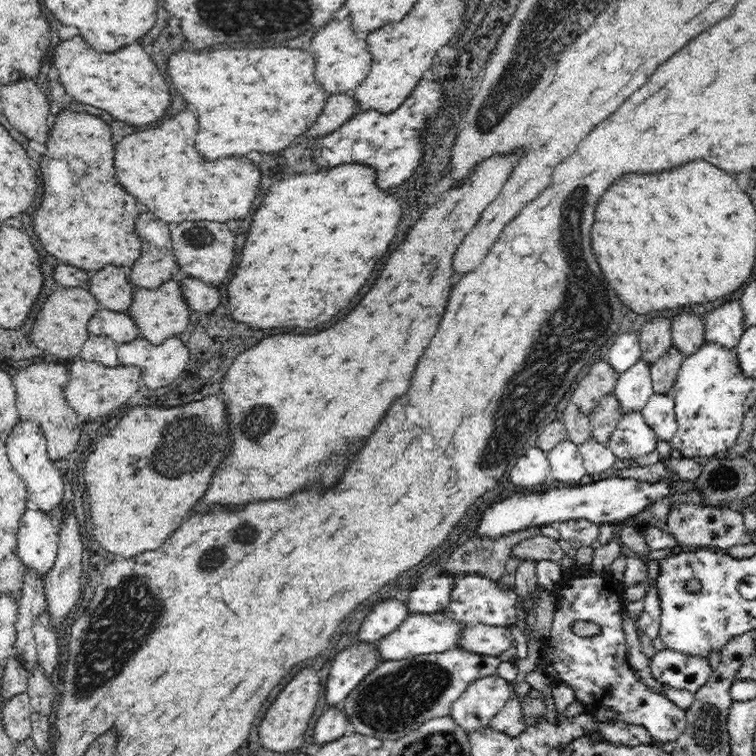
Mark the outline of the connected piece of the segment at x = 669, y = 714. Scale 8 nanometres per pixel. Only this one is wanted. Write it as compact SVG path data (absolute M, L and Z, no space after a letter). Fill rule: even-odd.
M582 565L562 571L561 579L550 591L554 595L554 614L550 620L550 636L541 640L541 662L544 664L547 674L554 682L565 682L574 690L575 700L585 705L591 714L600 706L602 708L613 708L616 716L613 720L631 724L632 726L643 726L652 737L653 742L675 742L684 732L687 725L685 712L676 706L672 700L660 692L644 685L644 682L636 676L634 668L626 658L626 641L624 640L624 629L622 629L622 613L624 610L622 581L617 581L608 571L594 570L590 566ZM578 620L594 622L600 626L600 633L594 636L582 637L572 631L572 624Z

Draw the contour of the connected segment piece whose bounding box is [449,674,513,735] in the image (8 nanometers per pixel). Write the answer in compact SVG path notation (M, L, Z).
M497 674L480 678L469 684L460 698L452 703L449 717L458 726L464 728L468 735L474 734L474 732L488 727L488 722L494 718L495 714L500 712L506 701L513 698L511 692L511 683Z

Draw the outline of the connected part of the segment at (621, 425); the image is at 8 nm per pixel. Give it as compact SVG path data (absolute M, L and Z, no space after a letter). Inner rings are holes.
M643 412L624 414L606 445L622 460L642 458L659 449L655 432L646 424Z

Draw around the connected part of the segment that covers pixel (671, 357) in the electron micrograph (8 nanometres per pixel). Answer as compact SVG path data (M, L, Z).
M672 346L664 356L651 364L651 381L655 393L668 393L671 390L684 359L684 355Z

